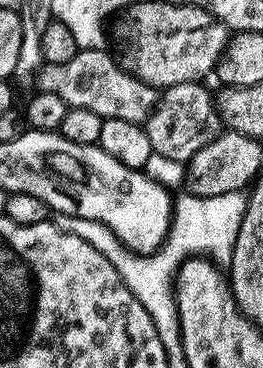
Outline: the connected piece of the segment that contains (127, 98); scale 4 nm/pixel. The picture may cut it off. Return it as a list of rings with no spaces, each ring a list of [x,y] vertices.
[[[79,49],[68,63],[63,65],[43,64],[36,78],[37,88],[60,95],[71,109],[84,107],[96,111],[104,119],[128,119],[128,123],[142,125],[149,119],[154,106],[158,104],[159,90],[138,75],[114,62],[114,57],[106,49]]]

